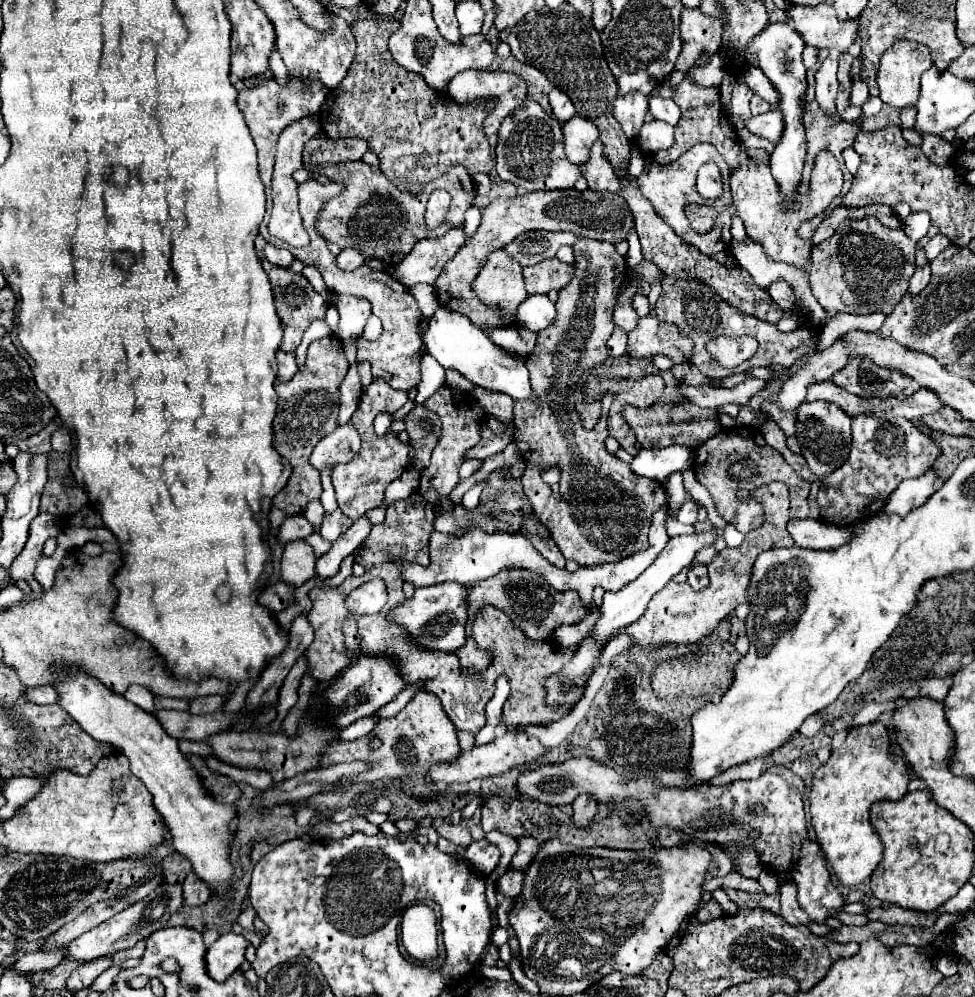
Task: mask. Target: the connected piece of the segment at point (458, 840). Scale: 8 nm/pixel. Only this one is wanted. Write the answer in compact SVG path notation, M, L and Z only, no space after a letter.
M438 823L438 825L436 825L436 831L438 831L438 835L440 835L440 837L444 837L444 839L452 841L454 845L468 845L468 843L472 843L468 829L466 829L466 827L462 827L462 825Z

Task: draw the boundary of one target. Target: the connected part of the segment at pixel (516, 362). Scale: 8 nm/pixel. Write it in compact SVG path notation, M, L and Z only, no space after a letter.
M438 307L434 317L428 321L428 331L424 331L422 341L428 347L428 353L444 369L458 371L472 385L488 389L488 391L510 395L516 401L522 401L522 399L536 401L538 399L530 387L528 369L526 369L524 361L516 355L508 355L508 353L500 351L500 347L494 347L494 343L484 337L482 329L476 327L466 315L460 315L456 311L448 311L448 307Z

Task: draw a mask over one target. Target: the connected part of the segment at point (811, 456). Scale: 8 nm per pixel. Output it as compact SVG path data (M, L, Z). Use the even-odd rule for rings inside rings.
M824 401L816 403L802 403L798 407L798 429L796 439L802 445L802 455L818 479L824 479L834 469L838 469L850 455L850 417L840 411L840 407Z

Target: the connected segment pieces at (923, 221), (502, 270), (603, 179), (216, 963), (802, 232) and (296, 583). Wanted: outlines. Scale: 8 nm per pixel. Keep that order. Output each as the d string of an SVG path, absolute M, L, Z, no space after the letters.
M920 211L920 213L910 213L904 221L902 221L902 229L904 233L912 239L912 241L918 241L922 239L928 229L930 229L930 215L926 211Z
M496 249L492 255L488 255L488 261L474 283L474 291L484 303L496 303L502 309L502 327L508 327L516 321L516 307L526 299L520 263L514 261L506 251Z
M600 141L592 145L588 161L578 167L592 191L620 191L620 179L616 179L610 163L604 159Z
M224 933L216 943L206 951L206 971L214 981L226 981L244 961L244 951L248 941L240 933Z
M816 215L812 221L802 223L802 227L798 229L798 235L800 235L800 237L804 237L804 239L812 239L812 235L814 235L816 227L820 225L820 221L822 221L822 215Z
M302 539L288 543L282 555L280 579L290 587L300 587L314 575L314 565L316 557L312 553L312 547L308 547L308 543L304 543Z

